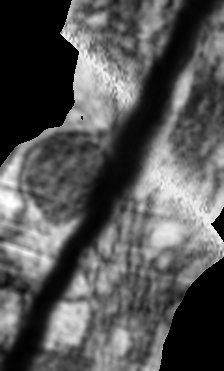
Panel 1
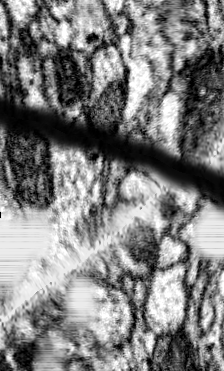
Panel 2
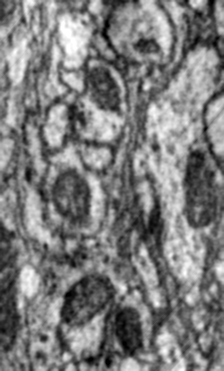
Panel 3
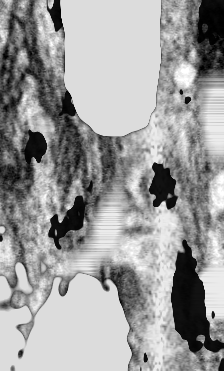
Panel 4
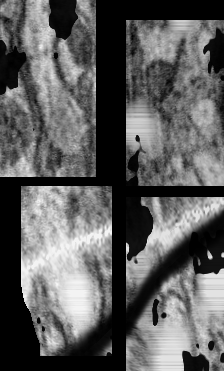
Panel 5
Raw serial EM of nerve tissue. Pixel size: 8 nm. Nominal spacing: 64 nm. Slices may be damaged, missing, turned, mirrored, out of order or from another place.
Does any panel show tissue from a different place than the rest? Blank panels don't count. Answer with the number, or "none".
none

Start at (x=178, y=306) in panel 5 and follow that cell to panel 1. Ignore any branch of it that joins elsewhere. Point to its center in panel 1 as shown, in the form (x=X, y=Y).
(x=56, y=325)

